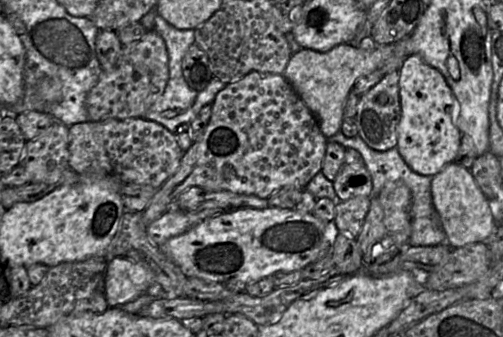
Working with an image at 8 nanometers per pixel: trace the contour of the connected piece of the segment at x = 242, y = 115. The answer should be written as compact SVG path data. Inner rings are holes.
M252 71L241 79L227 84L217 93L212 103L210 121L200 140L193 142L184 153L180 166L151 198L142 212L148 226L174 205L178 195L192 186L213 191L268 198L284 186L305 188L321 170L327 138L321 132L315 116L306 107L283 74Z

